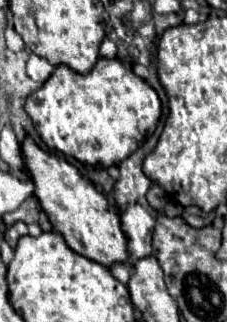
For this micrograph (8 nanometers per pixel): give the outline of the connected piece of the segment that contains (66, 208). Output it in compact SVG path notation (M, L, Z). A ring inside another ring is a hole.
M29 136L21 144L21 150L25 158L25 168L33 176L35 196L43 206L43 210L47 212L53 228L59 234L63 234L67 246L77 254L107 268L113 266L115 262L127 262L127 236L123 234L119 222L121 210L117 208L117 204L111 206L105 194L97 192L91 182L83 180L83 176L75 166L71 166L63 158L49 156Z

